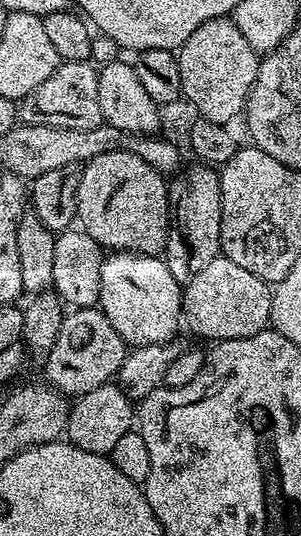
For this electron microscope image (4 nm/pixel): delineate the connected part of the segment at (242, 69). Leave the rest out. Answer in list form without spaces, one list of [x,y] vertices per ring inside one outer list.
[[[232,17],[212,18],[199,24],[199,28],[195,28],[195,32],[191,32],[191,36],[187,36],[187,40],[176,51],[176,56],[184,101],[189,101],[198,110],[196,113],[200,117],[223,123],[231,116],[244,111],[245,102],[251,92],[251,84],[257,75],[259,56],[251,48],[251,44],[243,40],[243,32],[239,32]]]

